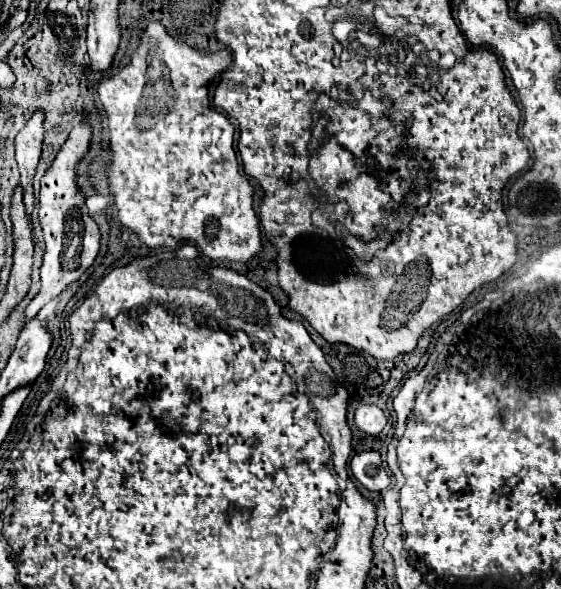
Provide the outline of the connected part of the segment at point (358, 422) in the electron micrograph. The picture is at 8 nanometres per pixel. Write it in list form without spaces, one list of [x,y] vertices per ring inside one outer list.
[[[362,405],[354,413],[354,425],[366,435],[378,435],[386,425],[386,415],[376,405]]]

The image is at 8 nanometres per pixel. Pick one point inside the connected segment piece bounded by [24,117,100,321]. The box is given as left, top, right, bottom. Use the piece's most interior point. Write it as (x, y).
(71, 237)

